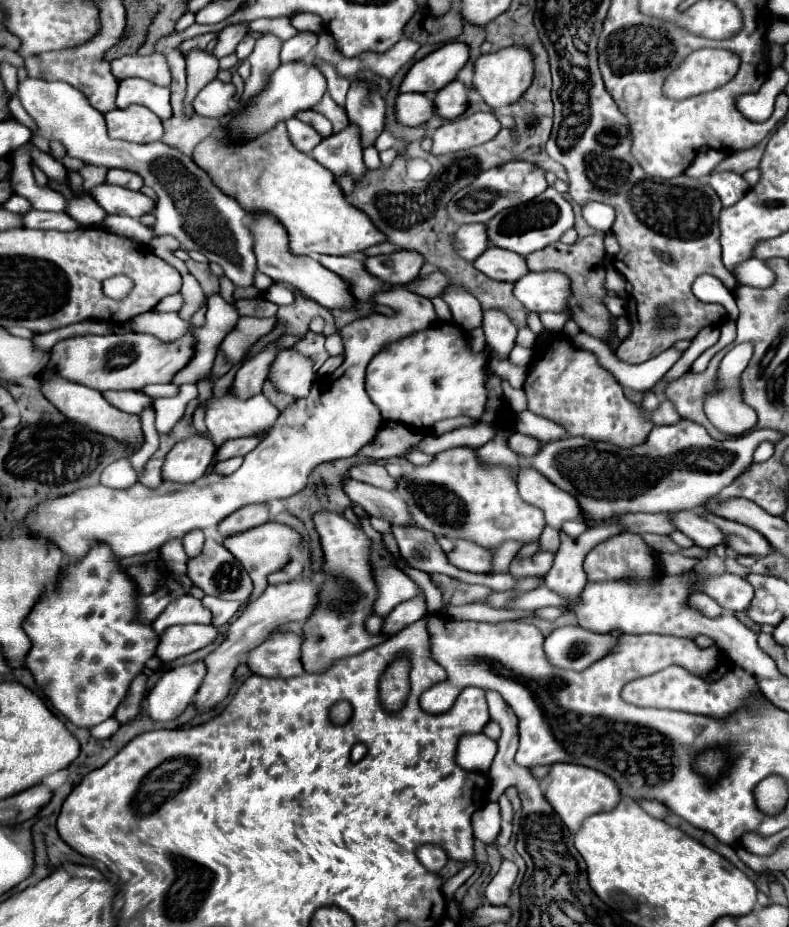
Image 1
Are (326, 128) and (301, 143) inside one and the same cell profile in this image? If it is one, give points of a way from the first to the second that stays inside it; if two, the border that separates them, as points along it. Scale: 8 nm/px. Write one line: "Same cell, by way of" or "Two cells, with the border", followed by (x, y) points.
Two cells, with the border (296, 118), (300, 119), (300, 121), (303, 121), (304, 123), (307, 123), (309, 126), (312, 126), (320, 134), (320, 137), (323, 140)

